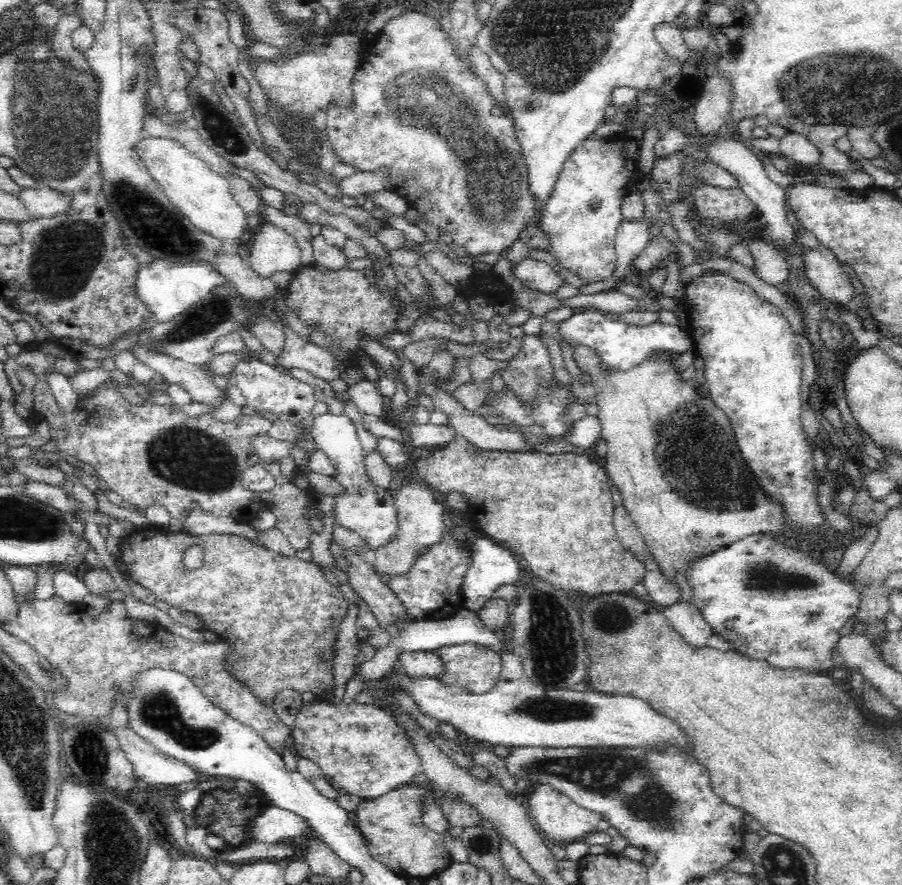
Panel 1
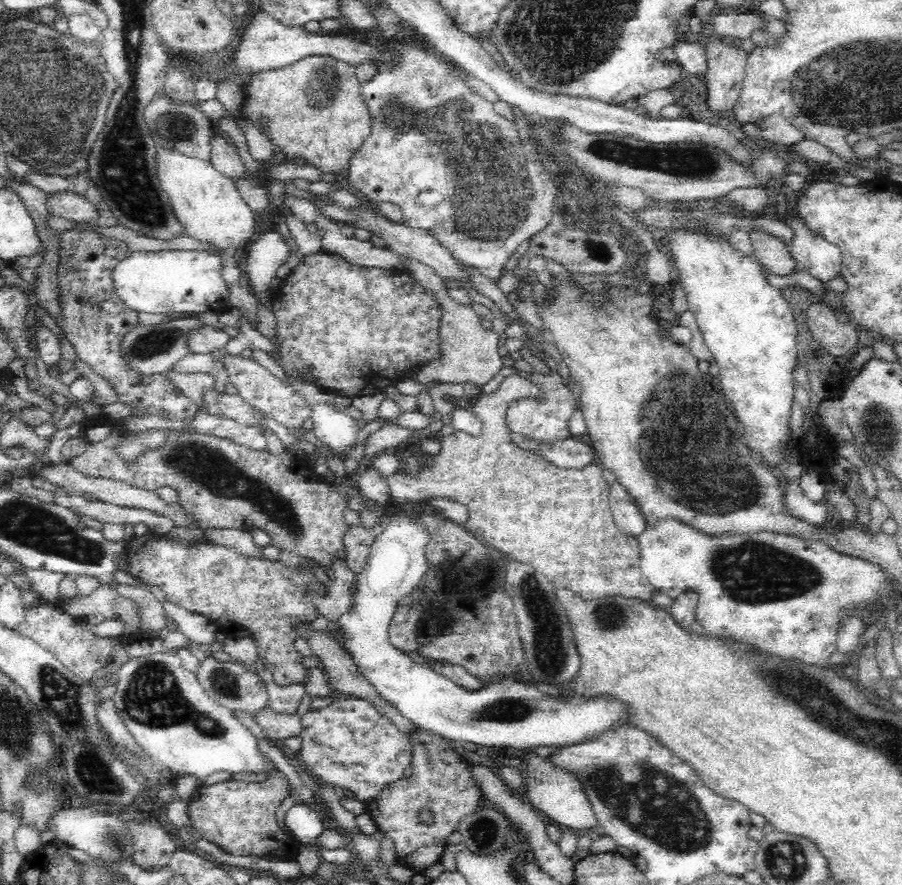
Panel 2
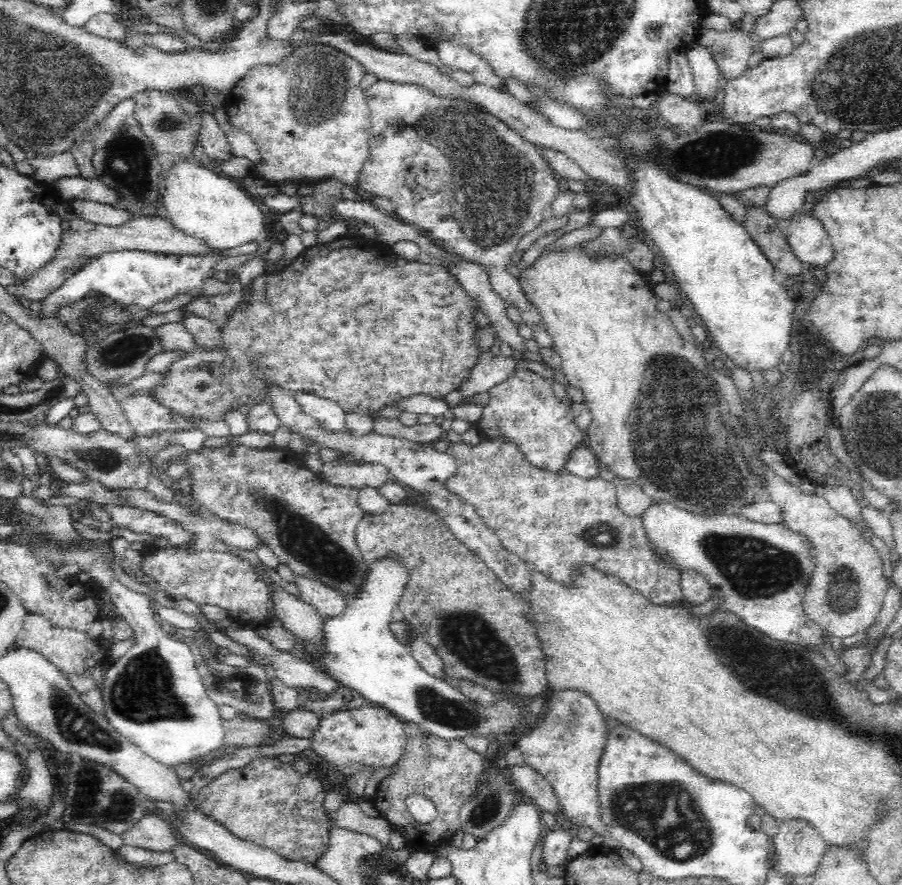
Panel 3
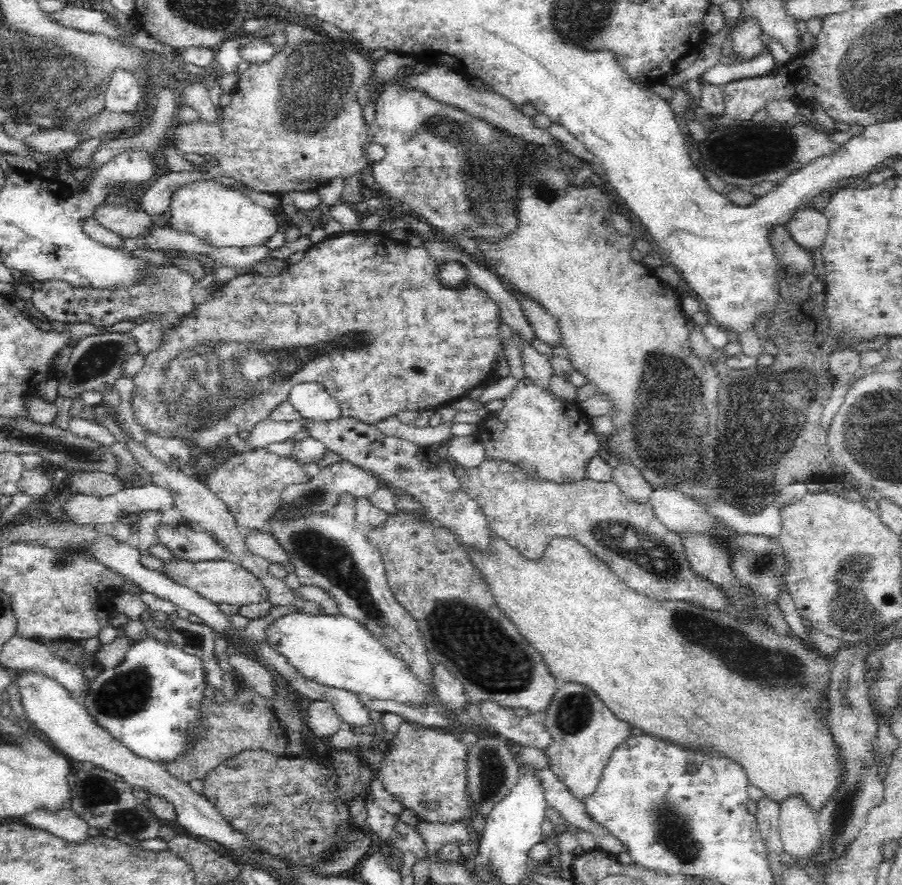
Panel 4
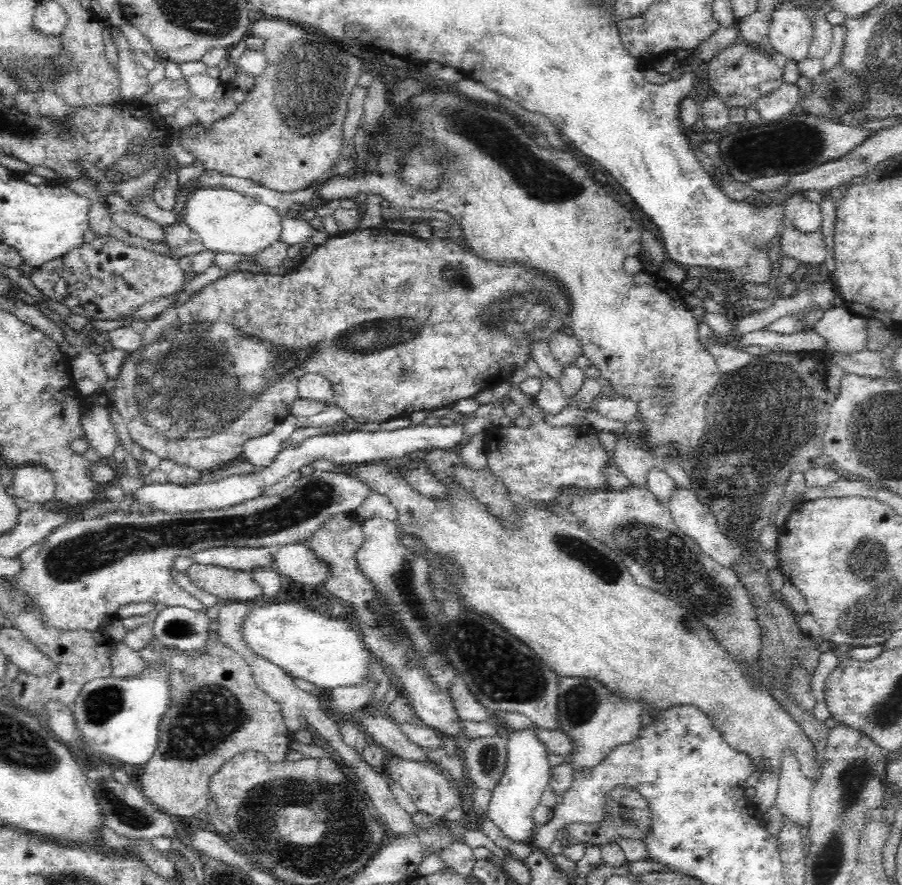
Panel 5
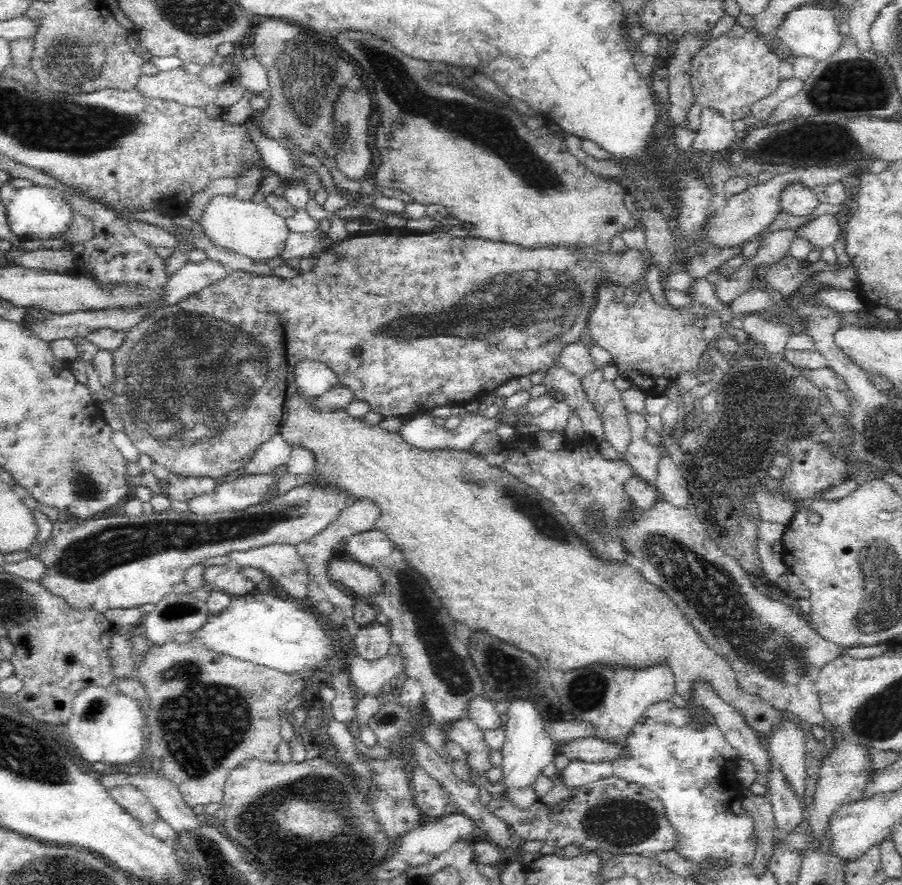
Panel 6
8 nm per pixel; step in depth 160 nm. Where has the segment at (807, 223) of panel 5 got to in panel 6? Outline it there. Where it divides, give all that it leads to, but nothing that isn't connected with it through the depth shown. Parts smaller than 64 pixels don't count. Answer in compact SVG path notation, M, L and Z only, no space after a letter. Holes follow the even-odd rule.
M801 182L787 183L780 190L779 203L781 211L798 217L813 214L820 204L813 190Z

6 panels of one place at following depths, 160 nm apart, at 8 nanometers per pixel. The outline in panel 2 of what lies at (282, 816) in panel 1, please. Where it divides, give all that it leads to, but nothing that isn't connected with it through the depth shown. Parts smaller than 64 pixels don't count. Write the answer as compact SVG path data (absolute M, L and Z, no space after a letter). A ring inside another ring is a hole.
M296 802L285 814L285 824L302 844L309 844L317 841L322 834L324 817L306 802Z

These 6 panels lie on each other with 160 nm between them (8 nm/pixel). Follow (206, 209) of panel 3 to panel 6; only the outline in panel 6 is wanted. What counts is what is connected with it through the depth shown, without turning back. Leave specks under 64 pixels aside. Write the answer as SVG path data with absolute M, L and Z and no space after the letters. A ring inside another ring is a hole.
M226 195L212 199L200 224L204 228L205 236L214 244L260 263L270 262L272 258L280 257L280 254L284 252L290 229L286 219L276 214L266 202L240 201Z

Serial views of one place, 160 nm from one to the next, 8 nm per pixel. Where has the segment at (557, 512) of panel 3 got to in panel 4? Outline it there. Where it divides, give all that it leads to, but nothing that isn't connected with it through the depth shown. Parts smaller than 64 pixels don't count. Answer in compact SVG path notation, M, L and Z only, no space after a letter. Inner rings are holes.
M484 460L480 466L476 466L476 468L465 469L464 473L459 473L459 483L461 484L462 490L474 501L477 502L478 505L482 507L482 512L484 513L485 519L489 524L490 530L492 532L498 534L498 537L506 540L510 546L519 550L519 553L526 557L527 559L536 559L543 551L545 547L545 542L550 537L572 537L582 543L582 545L586 546L587 549L590 549L594 555L600 557L602 560L609 563L610 568L618 575L618 577L622 578L622 580L628 583L628 586L634 590L637 590L638 593L645 594L648 597L654 598L663 598L666 600L677 600L688 602L688 604L693 604L694 606L699 606L704 610L709 610L714 613L725 613L731 614L731 602L734 597L731 596L731 592L724 590L719 584L714 583L714 581L710 581L710 579L706 579L702 577L700 573L693 569L693 566L690 565L690 560L686 556L686 549L684 549L684 545L682 544L681 537L678 533L673 530L668 529L658 517L656 517L656 513L654 513L654 509L650 506L649 501L638 502L634 501L634 499L628 498L622 491L620 487L614 482L598 482L592 479L586 478L582 480L582 482L572 482L570 484L556 484L550 481L542 481L538 480L538 478L531 478L527 476L522 470L512 466L509 462L498 462L497 460Z

